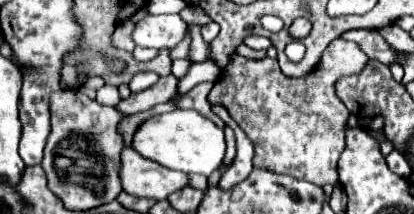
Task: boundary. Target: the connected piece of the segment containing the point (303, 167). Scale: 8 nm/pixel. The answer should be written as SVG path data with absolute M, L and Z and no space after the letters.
M336 38L322 54L320 66L308 78L288 78L272 58L246 60L232 54L218 82L210 90L210 102L228 110L254 144L254 168L266 168L276 174L288 174L308 180L316 186L338 182L338 158L344 152L348 108L336 94L336 82L342 76L358 74L368 56L354 44Z

